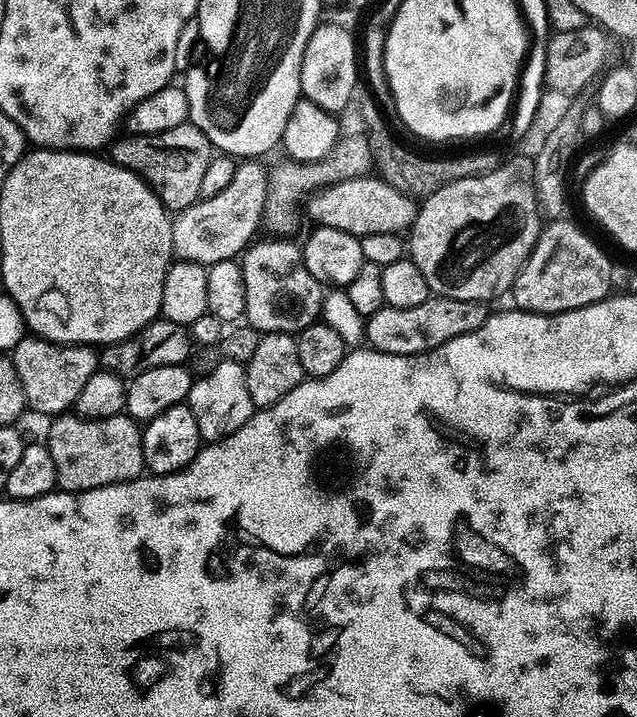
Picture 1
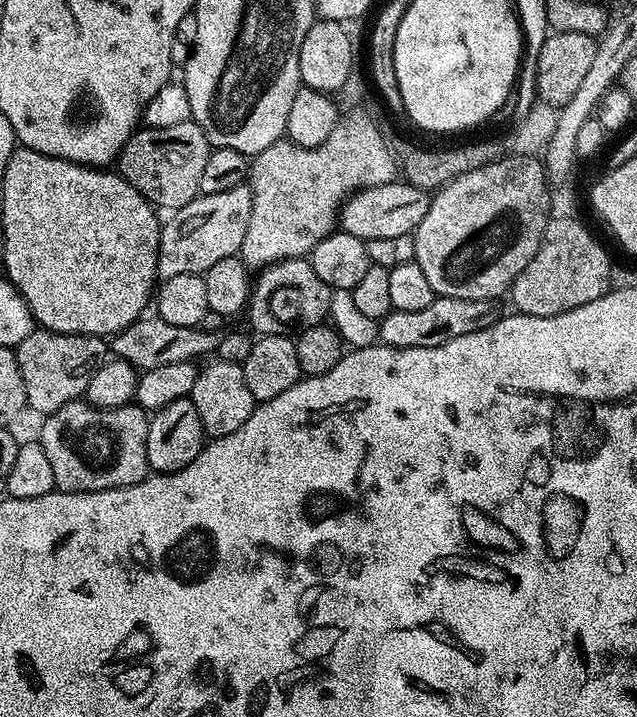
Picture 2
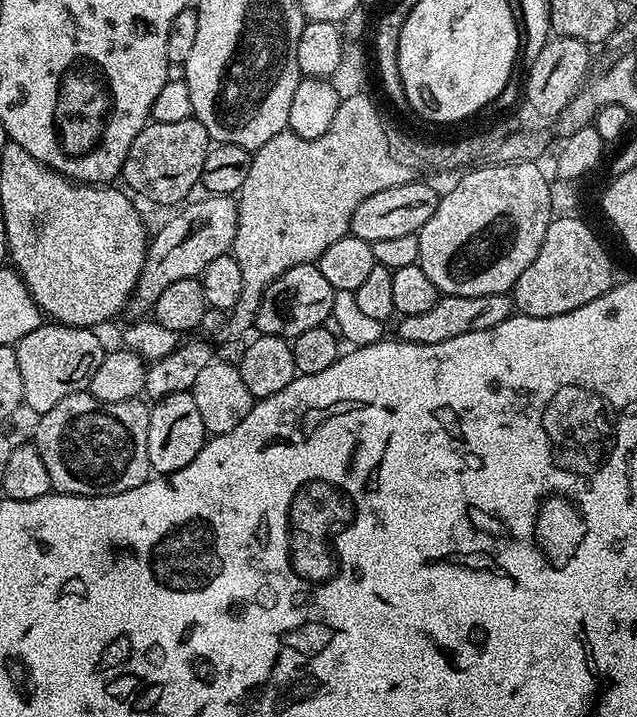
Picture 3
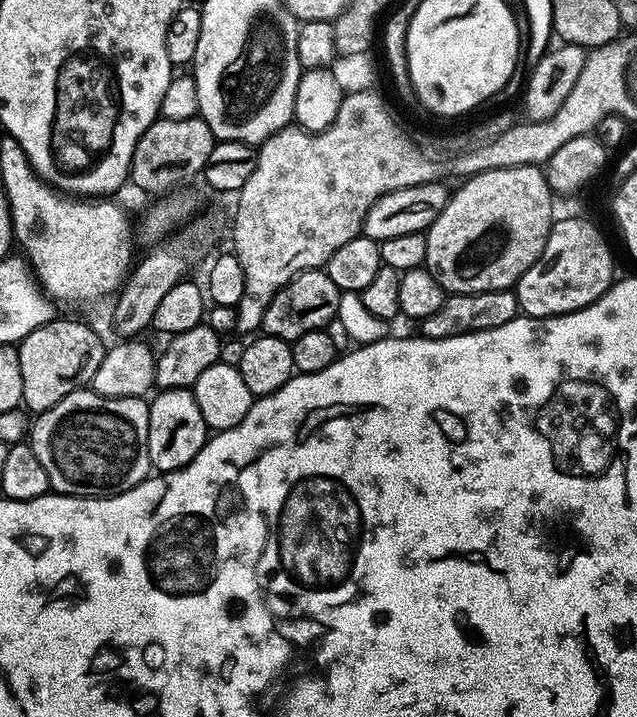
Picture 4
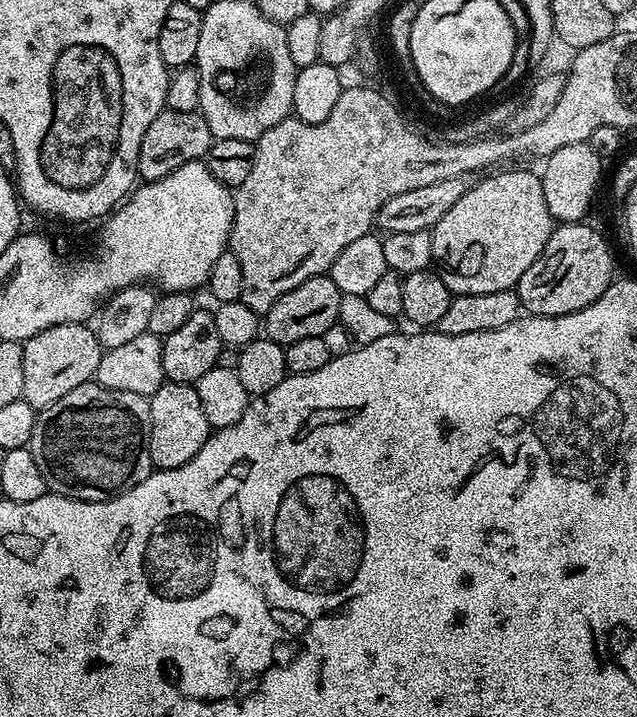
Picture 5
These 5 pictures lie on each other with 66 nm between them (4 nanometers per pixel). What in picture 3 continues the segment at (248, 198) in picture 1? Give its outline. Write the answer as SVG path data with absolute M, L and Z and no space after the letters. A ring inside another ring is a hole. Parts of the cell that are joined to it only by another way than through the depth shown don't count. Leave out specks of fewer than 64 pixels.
M232 196L203 197L205 200L193 199L185 203L177 216L172 216L151 237L148 246L148 257L144 259L142 274L138 274L136 288L132 291L130 308L144 314L155 309L162 290L170 282L182 282L182 278L196 278L204 273L206 266L214 258L229 255L232 243L238 230L237 201ZM193 203L193 204L192 204ZM185 207L185 208L184 208ZM184 208L184 209L183 209Z

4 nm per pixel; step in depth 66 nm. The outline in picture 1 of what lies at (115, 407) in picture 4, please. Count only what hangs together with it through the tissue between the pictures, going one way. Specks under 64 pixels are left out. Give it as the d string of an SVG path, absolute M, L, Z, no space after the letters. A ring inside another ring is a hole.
M60 414L51 421L51 424L52 429L48 432L46 443L50 450L50 458L54 458L56 483L63 491L85 492L91 488L138 480L145 471L142 428L131 416L121 414L101 420L85 420L83 416L75 414Z

